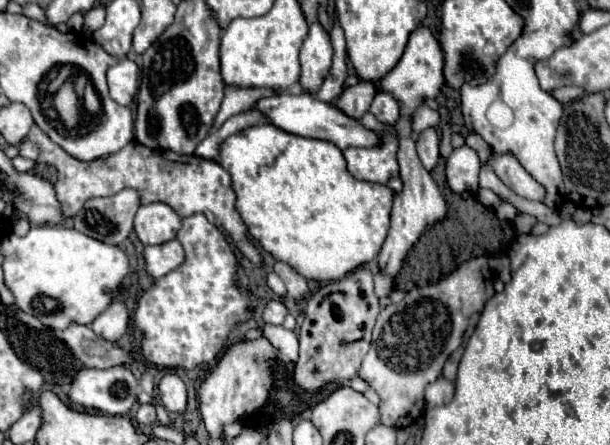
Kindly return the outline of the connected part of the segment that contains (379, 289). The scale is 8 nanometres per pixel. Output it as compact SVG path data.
M379 272L373 274L373 280L375 280L375 294L377 298L383 298L383 296L389 296L391 288L393 288L393 280L389 276L383 276Z

